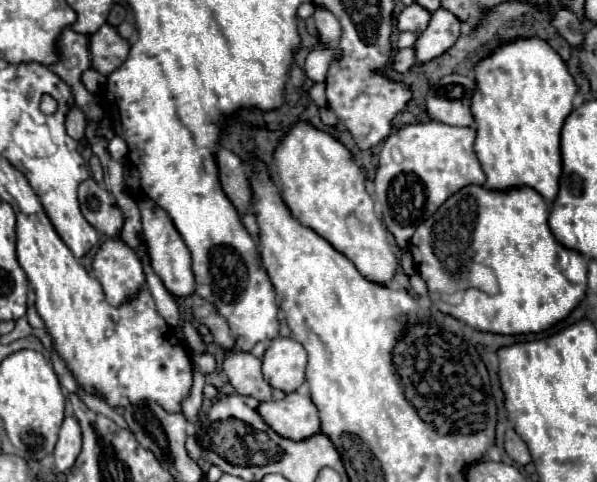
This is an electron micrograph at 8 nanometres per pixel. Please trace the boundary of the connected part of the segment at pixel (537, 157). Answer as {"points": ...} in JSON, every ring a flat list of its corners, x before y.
{"points":[[527,38,515,40,499,46,489,58,485,58,475,68,475,96,471,104,471,112,477,124,477,140,475,152,481,162,481,168,487,176,485,188,505,192,519,186,529,186,539,192,545,200,553,202,559,192,559,176,561,176,561,128,565,118,573,110,573,98,577,94,577,86,573,76,567,72,561,56,543,40]]}

